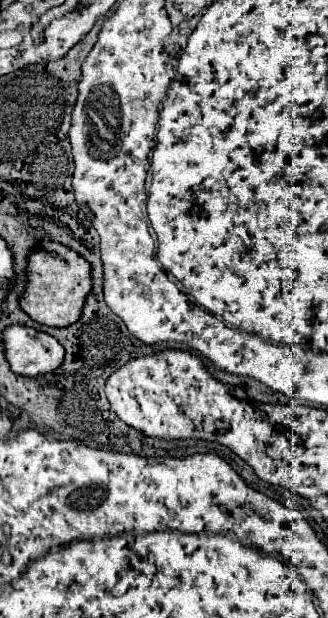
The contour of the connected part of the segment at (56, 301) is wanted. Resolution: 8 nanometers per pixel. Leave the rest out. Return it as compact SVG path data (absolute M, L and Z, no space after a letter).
M41 241L41 249L37 249L37 253L33 253L29 259L29 283L19 305L31 319L41 325L69 327L81 319L81 311L89 293L91 263L61 243Z

